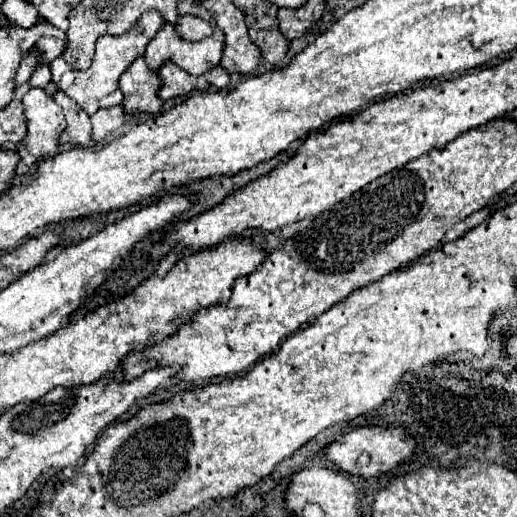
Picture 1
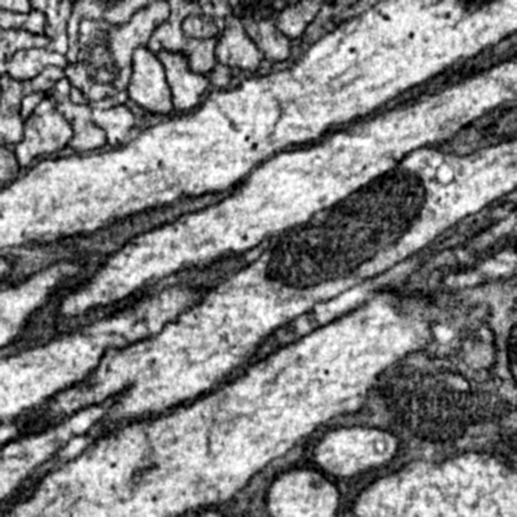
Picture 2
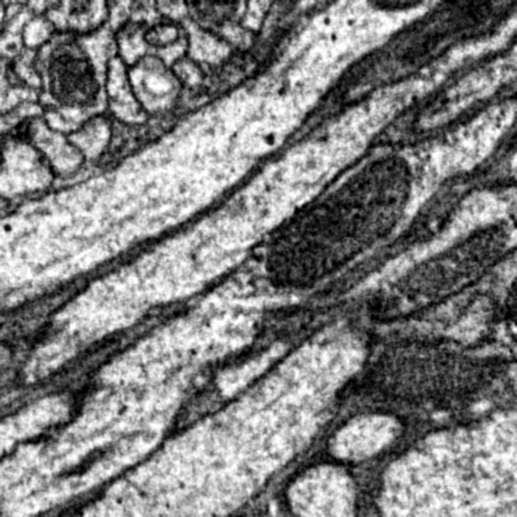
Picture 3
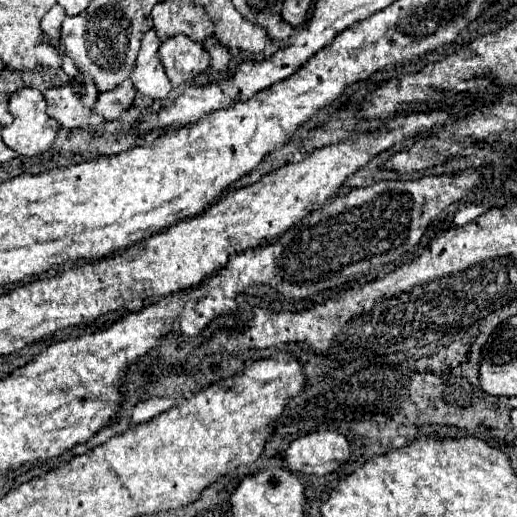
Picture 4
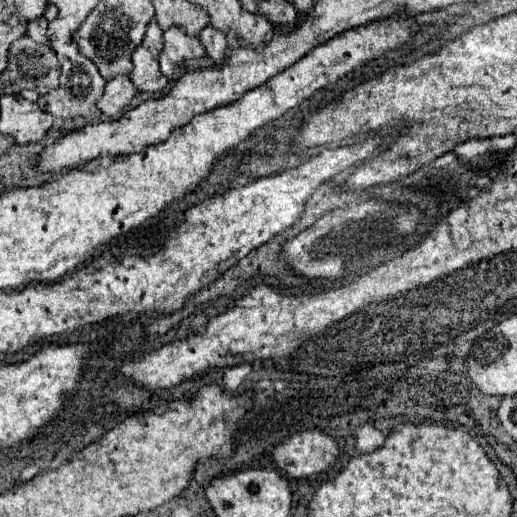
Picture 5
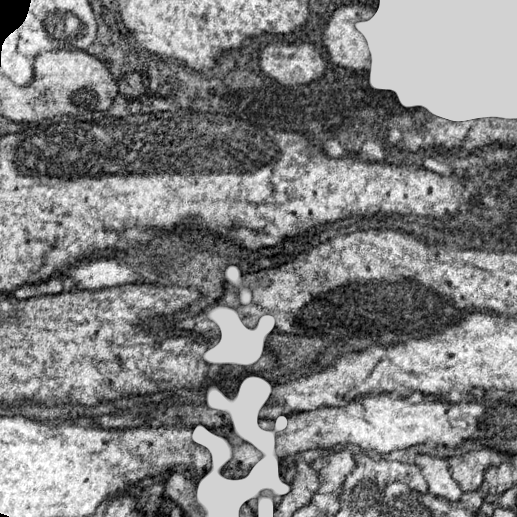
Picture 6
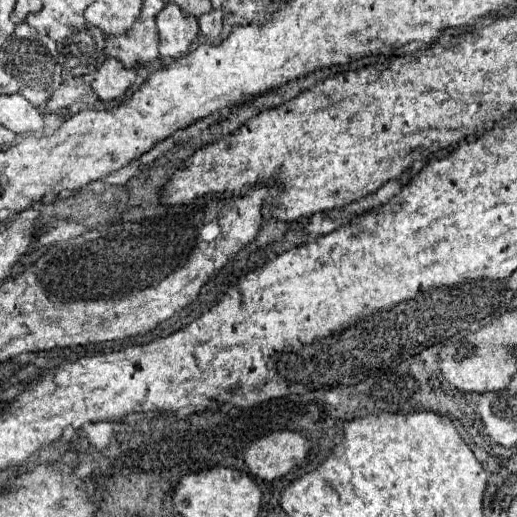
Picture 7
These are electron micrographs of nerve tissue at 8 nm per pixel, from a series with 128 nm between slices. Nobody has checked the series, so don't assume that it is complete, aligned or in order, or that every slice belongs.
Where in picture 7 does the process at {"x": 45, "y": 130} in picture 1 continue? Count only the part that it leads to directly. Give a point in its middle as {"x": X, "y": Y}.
{"x": 13, "y": 112}

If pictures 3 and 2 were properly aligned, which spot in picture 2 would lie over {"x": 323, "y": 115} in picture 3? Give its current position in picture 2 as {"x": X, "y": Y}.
{"x": 345, "y": 127}

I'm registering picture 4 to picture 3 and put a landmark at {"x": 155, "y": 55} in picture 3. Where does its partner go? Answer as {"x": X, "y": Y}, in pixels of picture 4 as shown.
{"x": 189, "y": 41}

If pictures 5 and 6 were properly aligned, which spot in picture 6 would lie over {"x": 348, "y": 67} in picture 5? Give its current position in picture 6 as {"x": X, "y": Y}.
{"x": 110, "y": 409}

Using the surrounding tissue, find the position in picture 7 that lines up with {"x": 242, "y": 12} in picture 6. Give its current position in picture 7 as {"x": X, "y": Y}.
{"x": 357, "y": 485}

